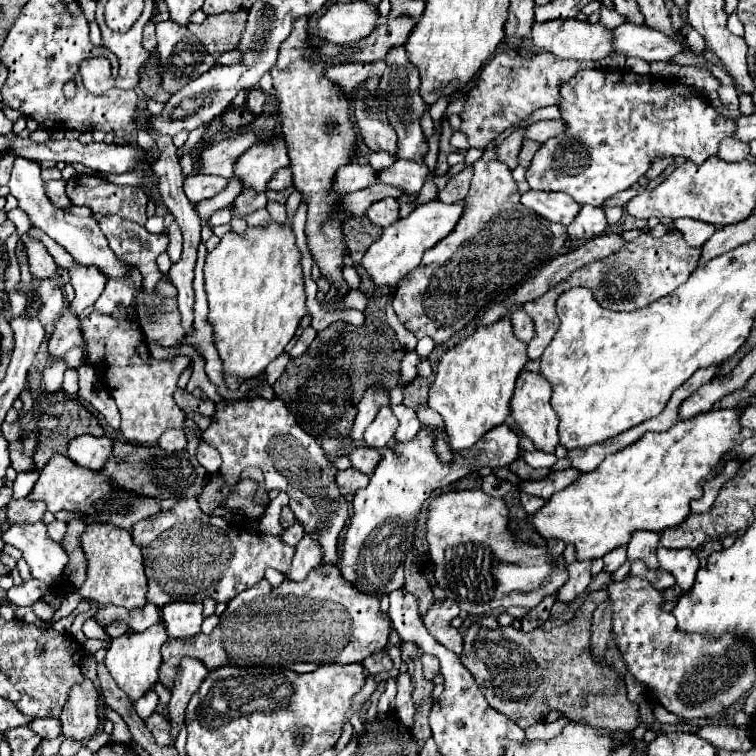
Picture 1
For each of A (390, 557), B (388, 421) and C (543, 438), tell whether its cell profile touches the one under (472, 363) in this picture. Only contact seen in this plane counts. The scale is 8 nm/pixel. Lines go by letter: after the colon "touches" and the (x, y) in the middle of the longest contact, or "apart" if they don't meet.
A: touches (481, 437)
B: apart
C: touches (511, 399)

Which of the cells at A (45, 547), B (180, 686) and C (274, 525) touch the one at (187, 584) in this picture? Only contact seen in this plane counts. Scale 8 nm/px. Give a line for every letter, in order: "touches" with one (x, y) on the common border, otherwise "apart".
A: apart
B: apart
C: touches (266, 533)

